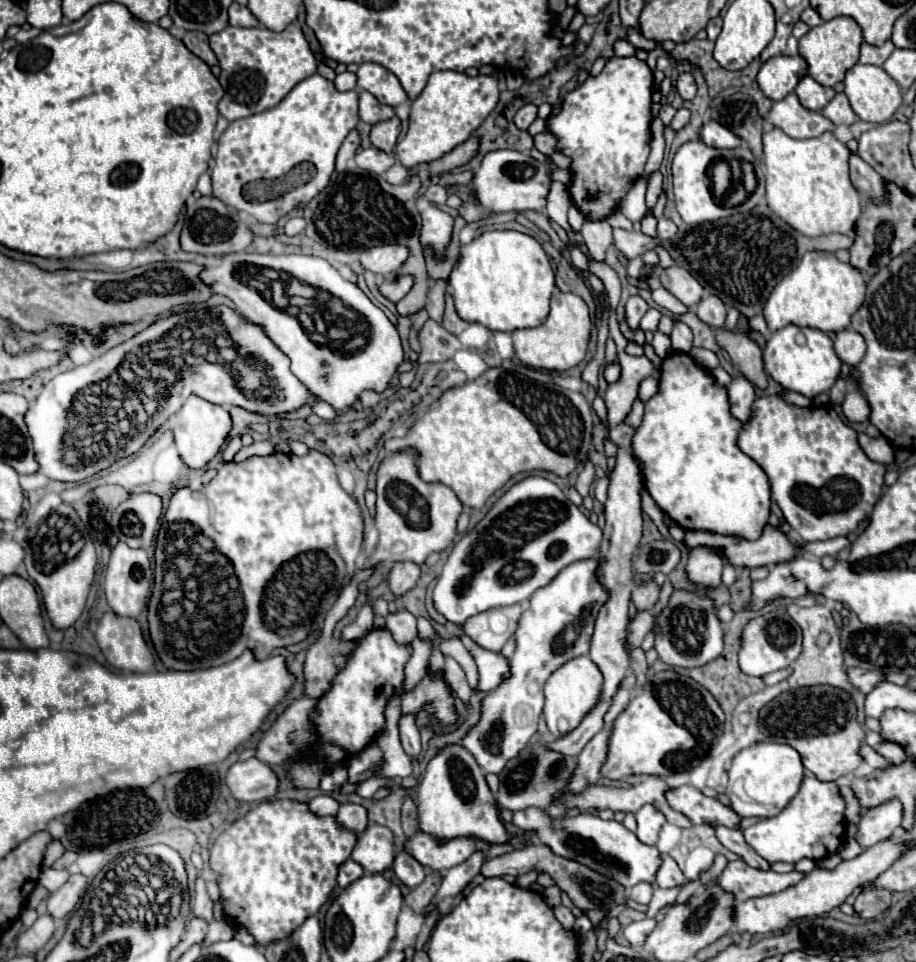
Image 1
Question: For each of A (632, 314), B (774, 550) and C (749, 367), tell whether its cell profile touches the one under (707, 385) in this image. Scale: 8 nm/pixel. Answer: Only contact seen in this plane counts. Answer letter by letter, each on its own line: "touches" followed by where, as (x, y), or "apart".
A: apart
B: touches (729, 534)
C: apart

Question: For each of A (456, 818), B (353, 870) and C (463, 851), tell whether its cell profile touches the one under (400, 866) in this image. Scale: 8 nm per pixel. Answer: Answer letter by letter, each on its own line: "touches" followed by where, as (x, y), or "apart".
A: apart
B: apart
C: touches (415, 858)

